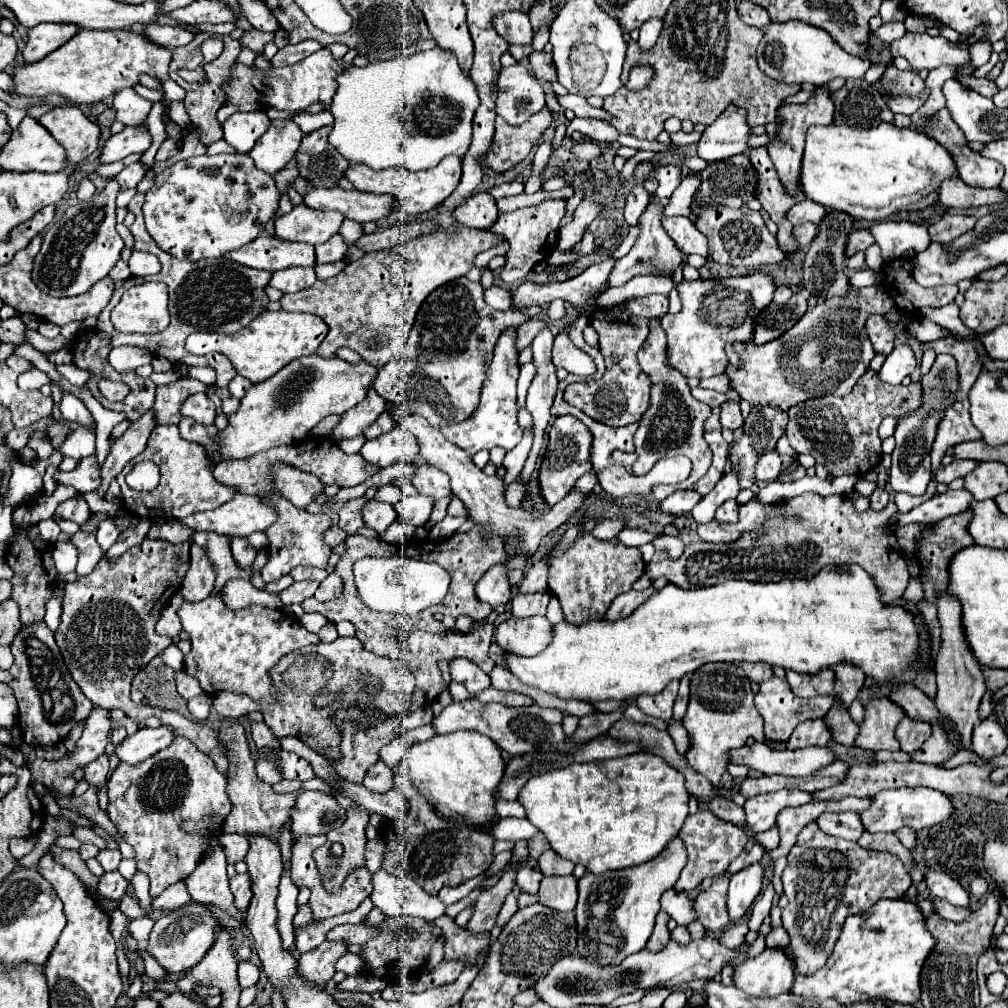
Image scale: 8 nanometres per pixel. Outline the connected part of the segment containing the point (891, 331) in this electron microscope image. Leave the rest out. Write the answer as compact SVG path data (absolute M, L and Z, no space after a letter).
M881 314L869 316L867 324L865 324L865 330L867 330L869 340L873 342L875 352L889 354L893 350L893 346L895 346L895 328L885 320L885 316L881 316Z

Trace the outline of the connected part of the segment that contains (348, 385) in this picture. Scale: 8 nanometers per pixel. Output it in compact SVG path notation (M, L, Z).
M317 354L297 358L269 380L255 384L245 394L239 410L229 416L229 426L219 432L217 440L221 448L209 454L215 462L219 458L249 458L257 452L265 452L275 446L299 442L325 416L345 414L361 400L365 400L375 378L377 366L365 360L351 364L339 360L337 356L321 358Z

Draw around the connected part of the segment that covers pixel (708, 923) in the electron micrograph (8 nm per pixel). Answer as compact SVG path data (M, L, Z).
M719 874L711 888L701 892L697 900L693 902L693 910L697 914L697 922L703 924L707 932L723 932L729 924L727 908L725 908L725 886L729 878L725 874Z

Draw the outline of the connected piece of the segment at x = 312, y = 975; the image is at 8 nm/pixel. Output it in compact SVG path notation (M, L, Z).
M325 940L321 946L317 946L311 952L305 952L299 956L299 974L303 974L311 986L323 990L325 984L335 974L335 962L341 954L345 954L347 948L341 942L329 942Z

